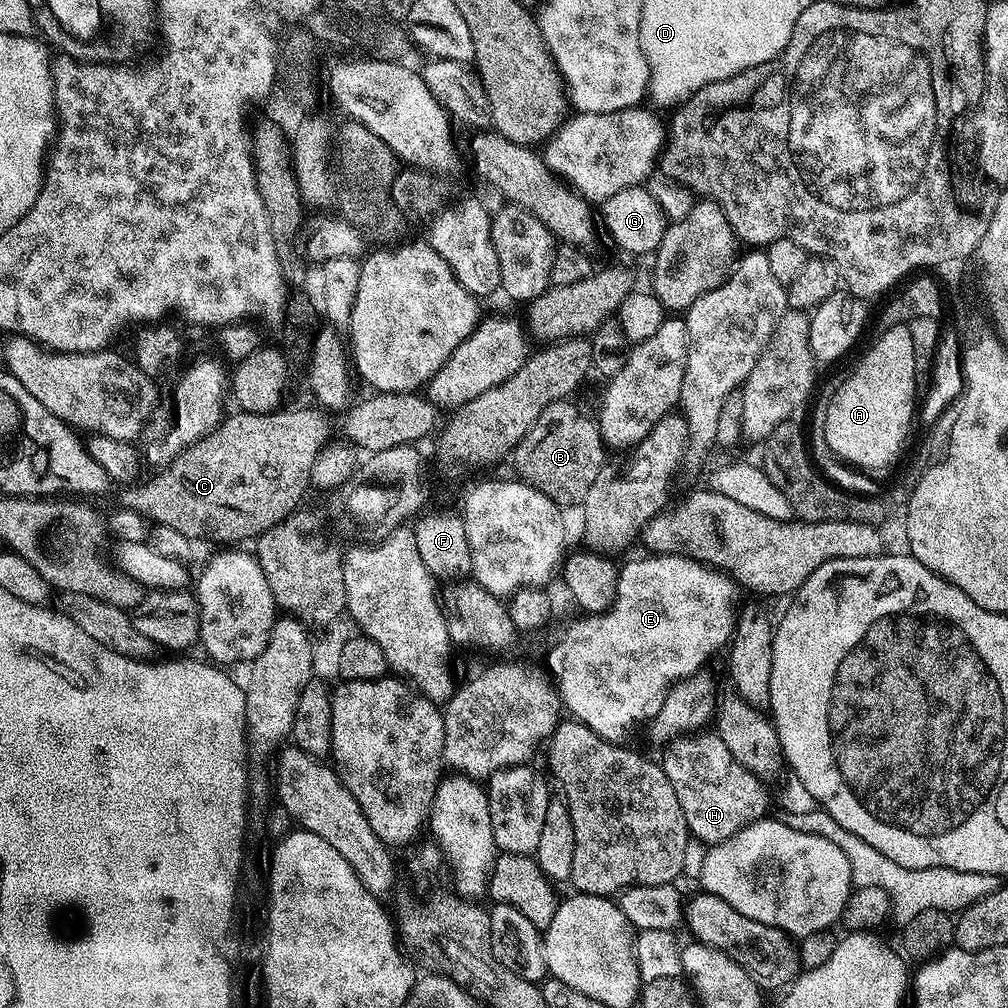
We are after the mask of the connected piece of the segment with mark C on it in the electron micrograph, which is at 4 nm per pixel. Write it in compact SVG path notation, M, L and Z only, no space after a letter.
M316 406L312 408L286 408L281 407L277 411L268 413L248 413L241 410L234 411L231 414L225 415L219 427L210 435L204 436L203 439L191 447L184 449L179 456L171 461L172 466L165 470L161 476L153 478L149 484L137 483L133 486L128 486L124 493L121 494L120 500L125 509L136 511L148 517L151 521L157 520L156 524L165 528L173 528L178 530L178 534L186 534L194 542L201 542L200 540L217 540L220 546L232 546L237 542L244 542L240 540L251 541L253 538L258 538L266 530L270 530L278 522L282 522L286 517L291 516L293 512L301 507L300 499L307 494L308 488L312 484L312 467L318 458L318 454L323 450L325 444L329 441L328 424L323 420L321 409Z

